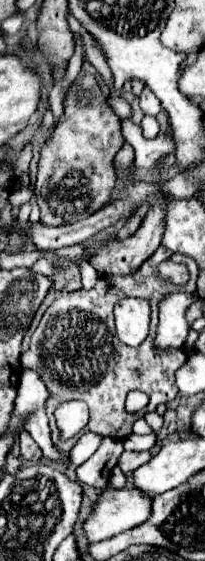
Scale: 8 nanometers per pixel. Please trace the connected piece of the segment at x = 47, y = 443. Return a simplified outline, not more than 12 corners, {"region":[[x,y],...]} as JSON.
{"region":[[45,411],[33,413],[25,421],[31,433],[41,447],[45,459],[59,461],[69,455],[57,449],[51,439]]}

